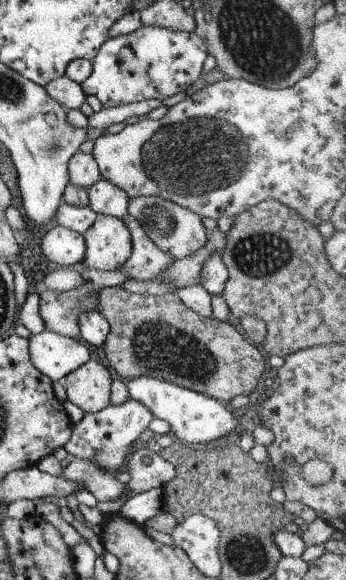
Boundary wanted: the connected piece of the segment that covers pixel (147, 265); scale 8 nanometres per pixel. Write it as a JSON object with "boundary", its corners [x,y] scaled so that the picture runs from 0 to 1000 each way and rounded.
{"boundary":[[[361,372],[353,383],[376,403],[379,434],[370,448],[335,467],[361,469],[364,483],[465,486],[462,472],[503,452],[503,445],[457,431],[451,421],[416,405],[387,376]]]}

